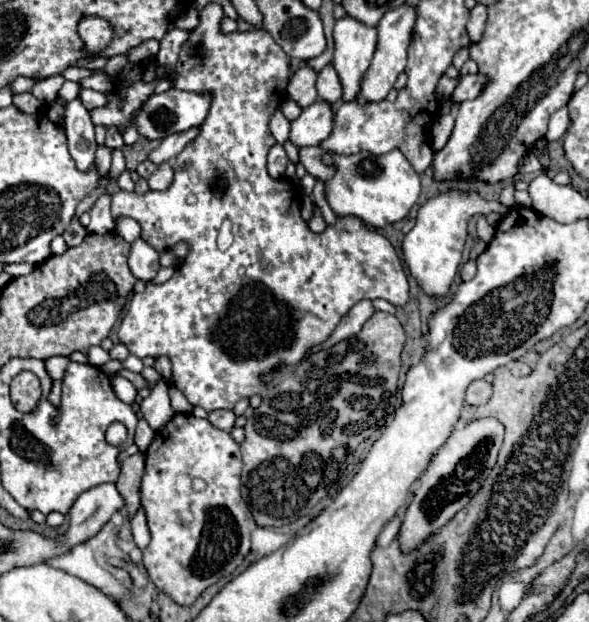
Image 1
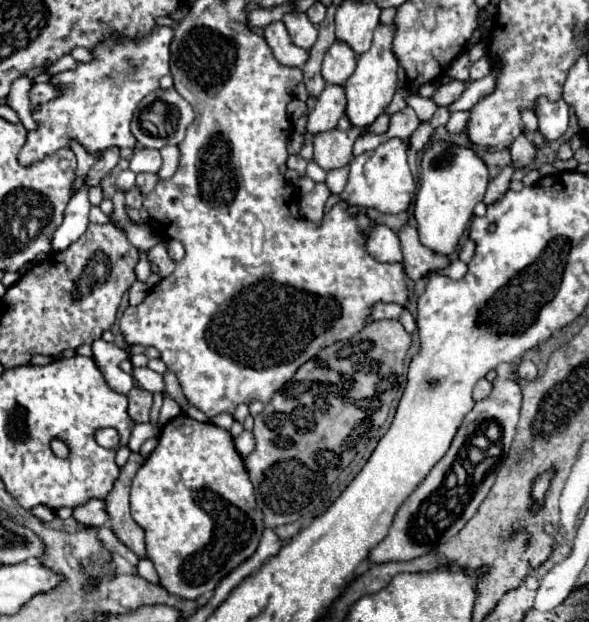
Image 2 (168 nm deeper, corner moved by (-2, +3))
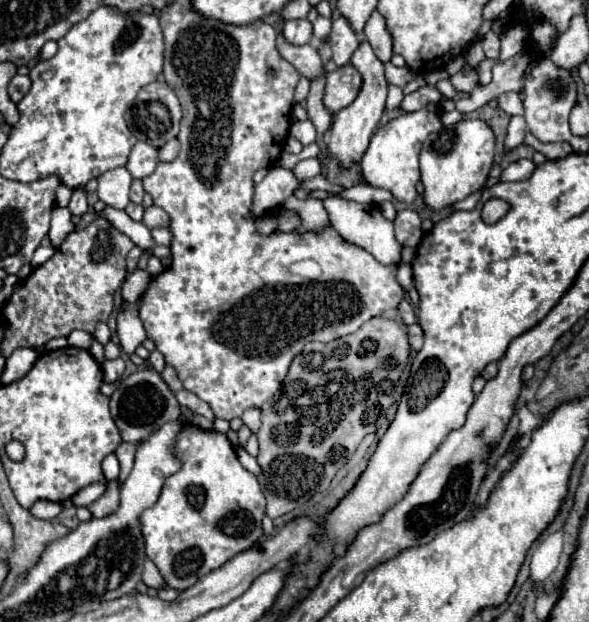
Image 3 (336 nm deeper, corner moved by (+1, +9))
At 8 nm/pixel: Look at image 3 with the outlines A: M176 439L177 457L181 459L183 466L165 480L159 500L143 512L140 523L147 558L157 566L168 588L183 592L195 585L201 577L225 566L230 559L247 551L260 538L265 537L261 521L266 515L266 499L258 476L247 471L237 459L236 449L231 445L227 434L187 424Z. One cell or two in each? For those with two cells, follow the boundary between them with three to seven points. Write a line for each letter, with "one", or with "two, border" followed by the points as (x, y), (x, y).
A: one

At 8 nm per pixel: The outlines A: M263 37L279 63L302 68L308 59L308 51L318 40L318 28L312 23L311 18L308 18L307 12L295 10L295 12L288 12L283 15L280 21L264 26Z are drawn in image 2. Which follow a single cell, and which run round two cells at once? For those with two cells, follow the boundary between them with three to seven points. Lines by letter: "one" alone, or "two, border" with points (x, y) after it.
A: two, border (281, 20), (290, 40), (296, 46), (307, 51)

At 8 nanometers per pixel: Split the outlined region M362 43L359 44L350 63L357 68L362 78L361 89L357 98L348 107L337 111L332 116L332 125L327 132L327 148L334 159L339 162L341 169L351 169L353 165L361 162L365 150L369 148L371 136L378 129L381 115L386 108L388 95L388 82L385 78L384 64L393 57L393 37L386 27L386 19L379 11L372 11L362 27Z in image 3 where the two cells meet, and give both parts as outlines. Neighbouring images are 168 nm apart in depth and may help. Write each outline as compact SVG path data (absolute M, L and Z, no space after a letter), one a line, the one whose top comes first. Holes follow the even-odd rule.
M372 11L362 27L362 37L373 49L374 55L384 64L393 57L393 37L386 27L386 19L379 11Z
M362 40L351 56L350 63L357 68L362 78L361 89L357 98L348 107L337 111L332 116L332 125L327 132L327 148L334 159L339 162L341 169L351 169L353 165L361 162L365 150L369 148L371 136L378 129L381 115L386 108L386 97L388 95L388 82L385 78L384 63L377 59L373 49L366 40Z

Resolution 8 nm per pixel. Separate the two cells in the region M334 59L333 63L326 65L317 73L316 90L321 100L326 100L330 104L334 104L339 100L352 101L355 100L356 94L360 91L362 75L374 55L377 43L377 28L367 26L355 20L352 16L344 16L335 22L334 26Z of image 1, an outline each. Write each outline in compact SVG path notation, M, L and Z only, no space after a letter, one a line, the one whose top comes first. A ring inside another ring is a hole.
M344 16L334 26L333 66L341 80L341 100L355 100L360 91L362 75L374 55L377 43L377 28L367 26L352 16Z
M333 63L326 65L317 73L316 90L319 99L326 100L330 104L341 100L343 87Z

